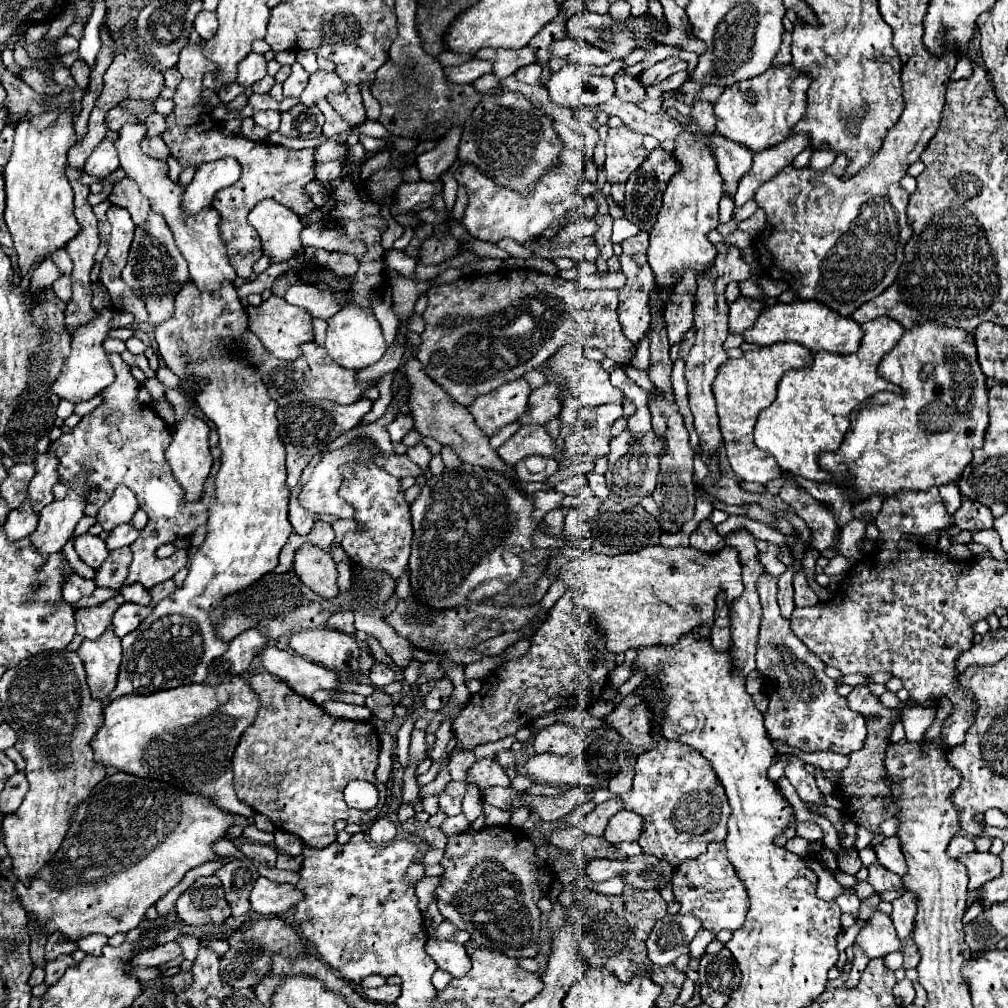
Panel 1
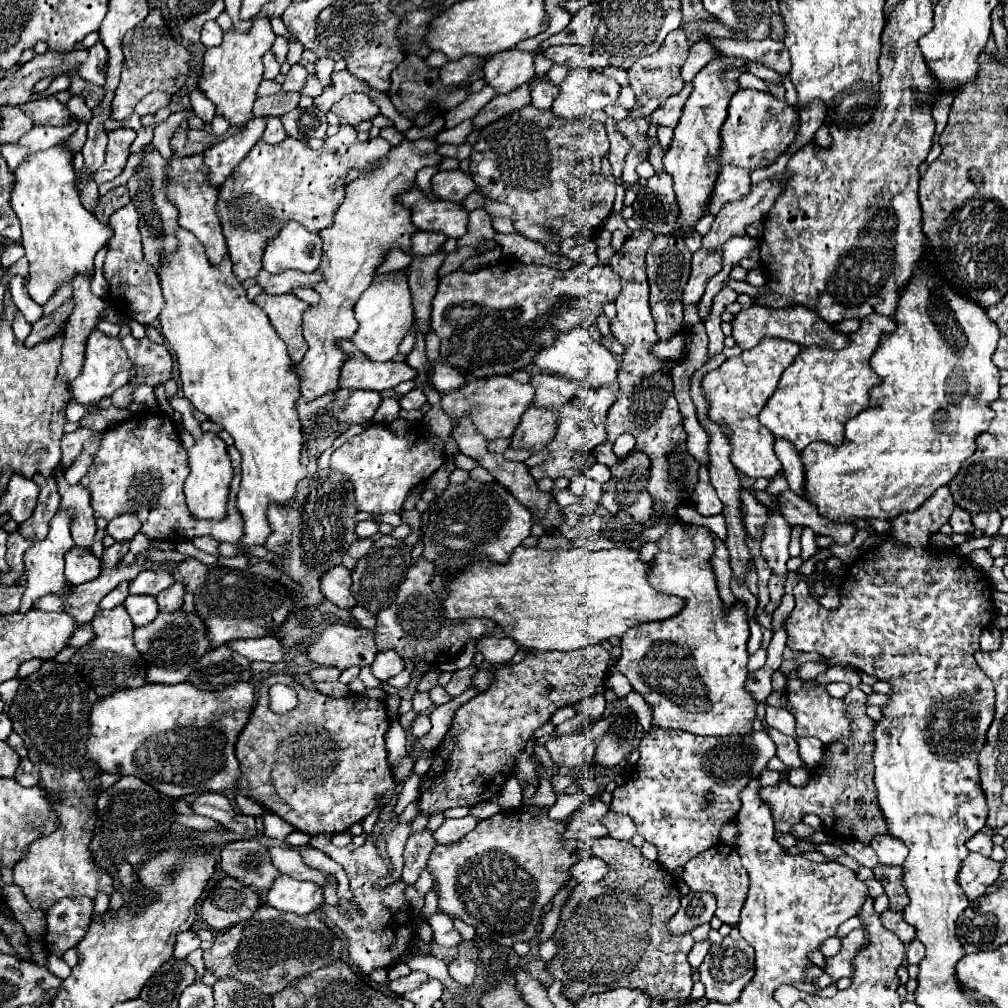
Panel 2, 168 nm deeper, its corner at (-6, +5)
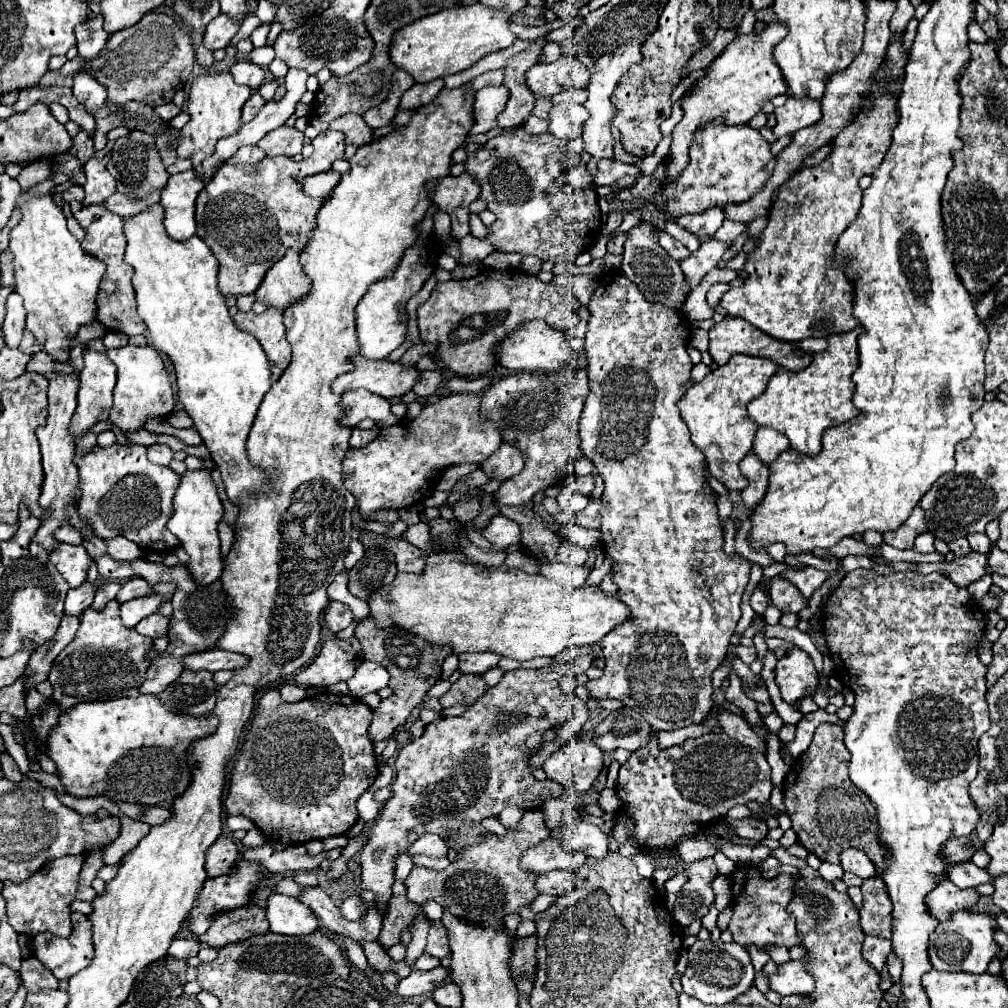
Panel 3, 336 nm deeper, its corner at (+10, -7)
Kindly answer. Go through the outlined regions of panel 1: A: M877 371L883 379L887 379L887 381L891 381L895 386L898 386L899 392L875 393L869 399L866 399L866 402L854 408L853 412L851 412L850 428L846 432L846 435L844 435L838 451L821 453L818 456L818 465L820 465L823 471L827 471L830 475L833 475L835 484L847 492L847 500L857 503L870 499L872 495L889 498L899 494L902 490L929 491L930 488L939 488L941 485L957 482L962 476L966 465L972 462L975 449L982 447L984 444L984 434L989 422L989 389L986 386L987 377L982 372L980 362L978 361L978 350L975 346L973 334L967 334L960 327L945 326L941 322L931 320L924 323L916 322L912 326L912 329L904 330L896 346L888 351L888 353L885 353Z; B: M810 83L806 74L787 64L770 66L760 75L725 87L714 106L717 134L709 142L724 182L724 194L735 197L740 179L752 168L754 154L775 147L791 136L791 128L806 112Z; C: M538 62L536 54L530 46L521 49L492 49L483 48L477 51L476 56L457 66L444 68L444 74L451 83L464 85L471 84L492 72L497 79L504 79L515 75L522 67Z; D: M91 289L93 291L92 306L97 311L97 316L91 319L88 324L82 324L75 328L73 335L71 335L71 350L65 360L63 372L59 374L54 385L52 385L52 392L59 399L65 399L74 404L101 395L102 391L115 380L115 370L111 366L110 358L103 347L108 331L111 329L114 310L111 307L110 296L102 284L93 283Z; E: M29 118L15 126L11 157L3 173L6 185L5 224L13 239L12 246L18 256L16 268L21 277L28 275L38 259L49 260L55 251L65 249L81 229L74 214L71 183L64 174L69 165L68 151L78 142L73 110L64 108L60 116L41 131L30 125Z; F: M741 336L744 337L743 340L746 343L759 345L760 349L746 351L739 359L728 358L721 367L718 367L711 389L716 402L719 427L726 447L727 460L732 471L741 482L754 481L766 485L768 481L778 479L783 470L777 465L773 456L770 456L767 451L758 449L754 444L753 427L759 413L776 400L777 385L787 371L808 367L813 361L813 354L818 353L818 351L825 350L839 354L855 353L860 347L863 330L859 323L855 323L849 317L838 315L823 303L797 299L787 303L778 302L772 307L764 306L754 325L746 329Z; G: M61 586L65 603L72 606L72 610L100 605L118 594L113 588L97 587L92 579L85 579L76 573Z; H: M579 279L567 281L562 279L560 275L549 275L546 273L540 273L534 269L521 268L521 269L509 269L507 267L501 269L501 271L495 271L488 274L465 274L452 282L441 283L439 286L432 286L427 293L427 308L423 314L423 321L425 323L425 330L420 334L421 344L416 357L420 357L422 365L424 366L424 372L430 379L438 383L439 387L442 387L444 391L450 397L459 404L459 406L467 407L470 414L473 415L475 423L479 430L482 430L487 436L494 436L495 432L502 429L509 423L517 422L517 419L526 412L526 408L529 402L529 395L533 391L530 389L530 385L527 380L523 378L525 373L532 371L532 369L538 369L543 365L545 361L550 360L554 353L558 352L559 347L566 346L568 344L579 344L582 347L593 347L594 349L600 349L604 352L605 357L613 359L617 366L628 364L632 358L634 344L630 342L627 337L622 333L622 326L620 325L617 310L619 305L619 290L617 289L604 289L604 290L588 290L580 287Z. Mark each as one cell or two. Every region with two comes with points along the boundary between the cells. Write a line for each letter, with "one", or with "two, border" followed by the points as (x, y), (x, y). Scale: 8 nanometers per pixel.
A: one
B: two, border (717, 134), (719, 133), (725, 138), (740, 143), (754, 153)
C: two, border (474, 57), (486, 59), (491, 64), (491, 71)
D: one
E: one
F: two, border (760, 348), (776, 342), (789, 340), (802, 344), (812, 354)
G: two, border (97, 587), (91, 595), (86, 595), (72, 606)
H: two, border (522, 377), (509, 380), (488, 392), (478, 394), (467, 407)

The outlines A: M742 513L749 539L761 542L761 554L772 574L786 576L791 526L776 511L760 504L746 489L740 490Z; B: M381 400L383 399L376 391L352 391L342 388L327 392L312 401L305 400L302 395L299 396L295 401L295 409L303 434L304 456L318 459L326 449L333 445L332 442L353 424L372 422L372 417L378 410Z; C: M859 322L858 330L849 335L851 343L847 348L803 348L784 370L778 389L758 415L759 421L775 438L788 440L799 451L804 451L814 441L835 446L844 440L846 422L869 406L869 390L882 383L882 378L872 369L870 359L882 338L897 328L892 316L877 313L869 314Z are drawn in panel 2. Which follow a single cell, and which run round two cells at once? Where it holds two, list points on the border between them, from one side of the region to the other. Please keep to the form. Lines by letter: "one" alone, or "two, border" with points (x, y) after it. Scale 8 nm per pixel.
A: two, border (769, 511), (765, 527), (761, 543)
B: one
C: one

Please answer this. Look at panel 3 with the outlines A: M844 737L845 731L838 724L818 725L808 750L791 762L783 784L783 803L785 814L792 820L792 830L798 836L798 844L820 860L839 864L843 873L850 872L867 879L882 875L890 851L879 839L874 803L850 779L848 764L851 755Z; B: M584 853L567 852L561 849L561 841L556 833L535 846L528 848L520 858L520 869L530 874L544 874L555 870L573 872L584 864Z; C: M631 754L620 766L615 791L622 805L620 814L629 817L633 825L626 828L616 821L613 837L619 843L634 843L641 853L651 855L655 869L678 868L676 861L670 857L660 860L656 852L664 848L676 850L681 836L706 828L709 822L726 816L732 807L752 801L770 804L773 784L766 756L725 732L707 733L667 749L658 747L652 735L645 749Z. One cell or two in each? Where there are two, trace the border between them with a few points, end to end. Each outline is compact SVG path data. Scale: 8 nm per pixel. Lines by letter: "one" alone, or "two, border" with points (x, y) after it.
A: two, border (839, 863), (839, 854), (844, 849), (856, 847), (869, 858), (877, 874)
B: one
C: one

